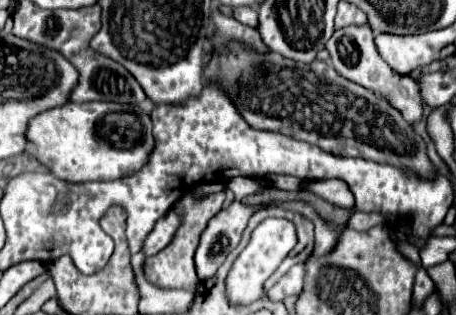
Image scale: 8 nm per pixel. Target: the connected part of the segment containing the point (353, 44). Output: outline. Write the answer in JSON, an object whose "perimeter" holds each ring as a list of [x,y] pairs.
{"perimeter":[[[351,25],[351,27],[343,27],[343,29],[337,29],[331,39],[327,41],[327,47],[325,47],[331,55],[331,65],[335,67],[335,71],[339,75],[343,75],[345,79],[357,83],[357,85],[363,85],[365,89],[371,89],[379,95],[383,95],[393,107],[397,107],[401,111],[401,115],[413,125],[421,119],[421,113],[423,113],[423,101],[419,97],[419,89],[415,85],[415,81],[409,77],[409,75],[399,75],[395,73],[379,55],[377,55],[377,47],[373,43],[373,31],[371,27],[367,25]]]}

